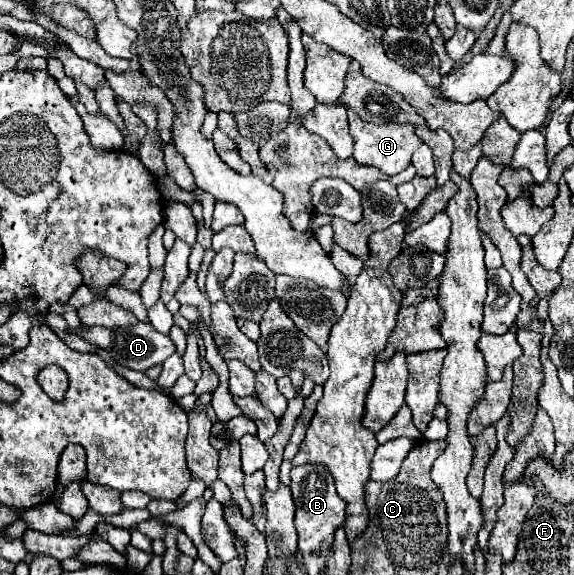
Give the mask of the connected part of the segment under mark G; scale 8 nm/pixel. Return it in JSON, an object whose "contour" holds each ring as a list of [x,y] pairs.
{"contour":[[[352,110],[348,112],[348,120],[350,120],[350,134],[356,138],[354,160],[358,164],[364,164],[364,166],[376,166],[378,170],[382,170],[388,176],[394,176],[394,174],[402,172],[406,166],[410,166],[412,152],[422,144],[422,140],[414,134],[412,124],[382,124],[382,126],[376,126],[376,124],[362,122]]]}

